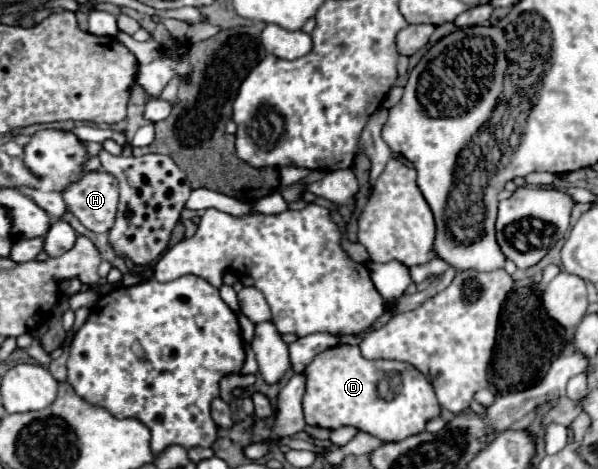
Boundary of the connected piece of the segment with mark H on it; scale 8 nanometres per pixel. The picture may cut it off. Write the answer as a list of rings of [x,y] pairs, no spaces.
[[[89,172],[63,194],[67,208],[93,232],[109,232],[117,214],[117,178],[109,172]]]

